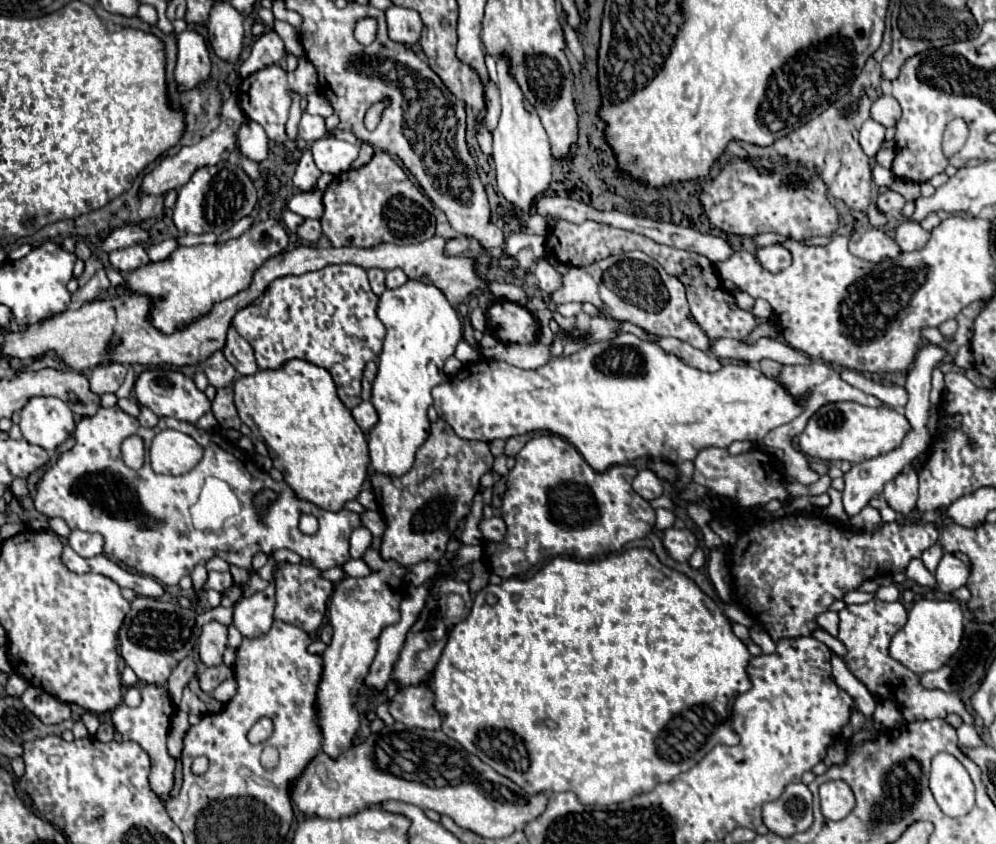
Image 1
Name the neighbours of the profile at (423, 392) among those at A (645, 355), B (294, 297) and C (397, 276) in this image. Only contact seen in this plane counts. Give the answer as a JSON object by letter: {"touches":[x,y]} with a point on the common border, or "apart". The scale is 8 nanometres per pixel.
{"A":{"touches":[432,388]},"B":{"touches":[376,310]},"C":{"touches":[398,286]}}

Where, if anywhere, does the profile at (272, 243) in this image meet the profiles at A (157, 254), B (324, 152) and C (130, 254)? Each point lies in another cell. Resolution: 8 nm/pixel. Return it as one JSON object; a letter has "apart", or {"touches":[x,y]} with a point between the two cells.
{"A":{"touches":[166,258]},"B":"apart","C":{"touches":[137,268]}}

